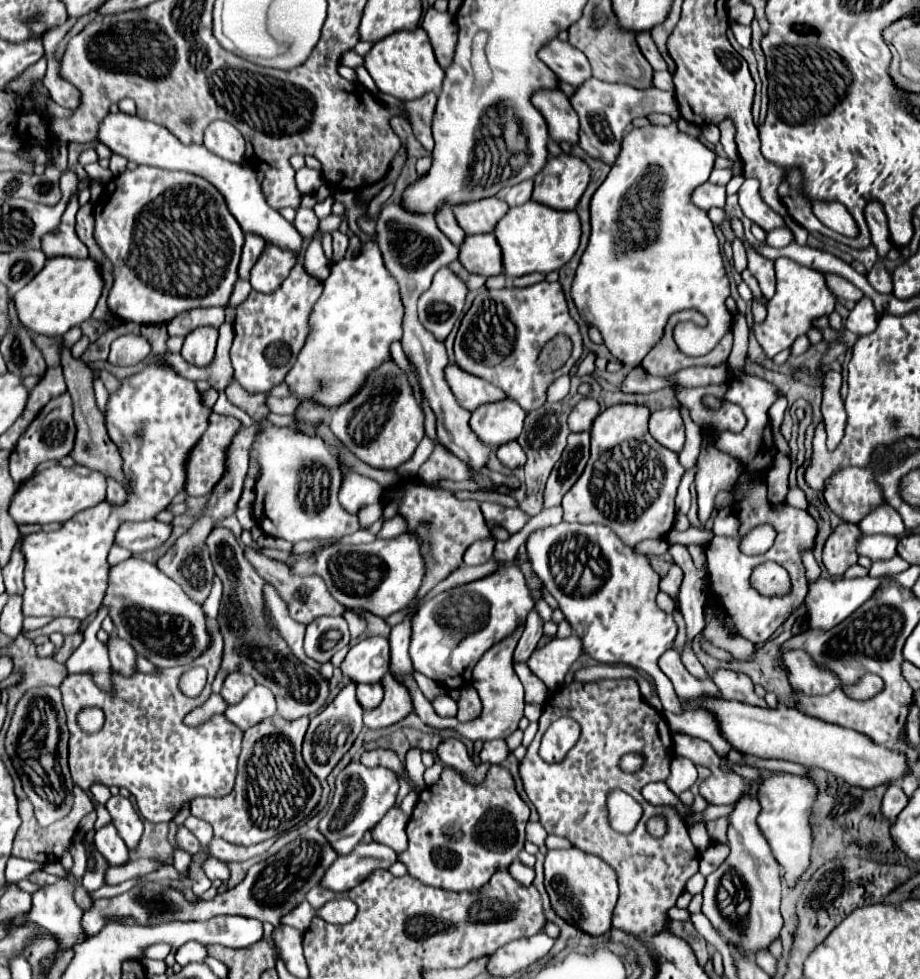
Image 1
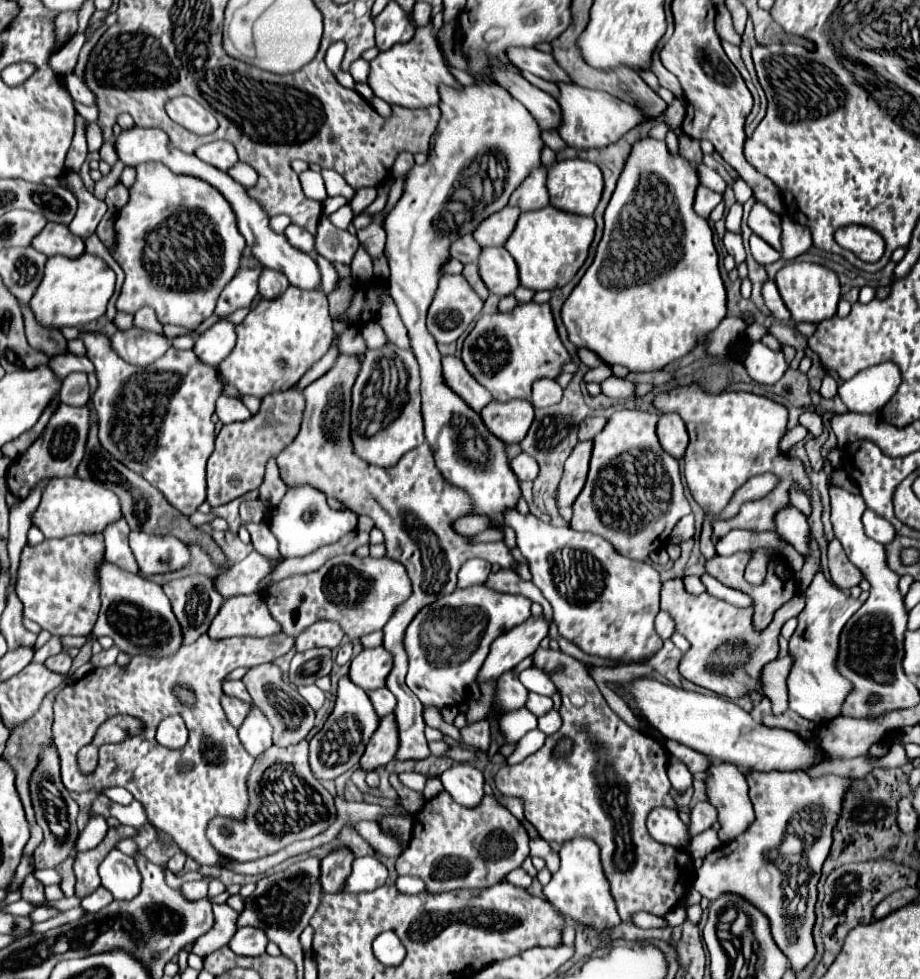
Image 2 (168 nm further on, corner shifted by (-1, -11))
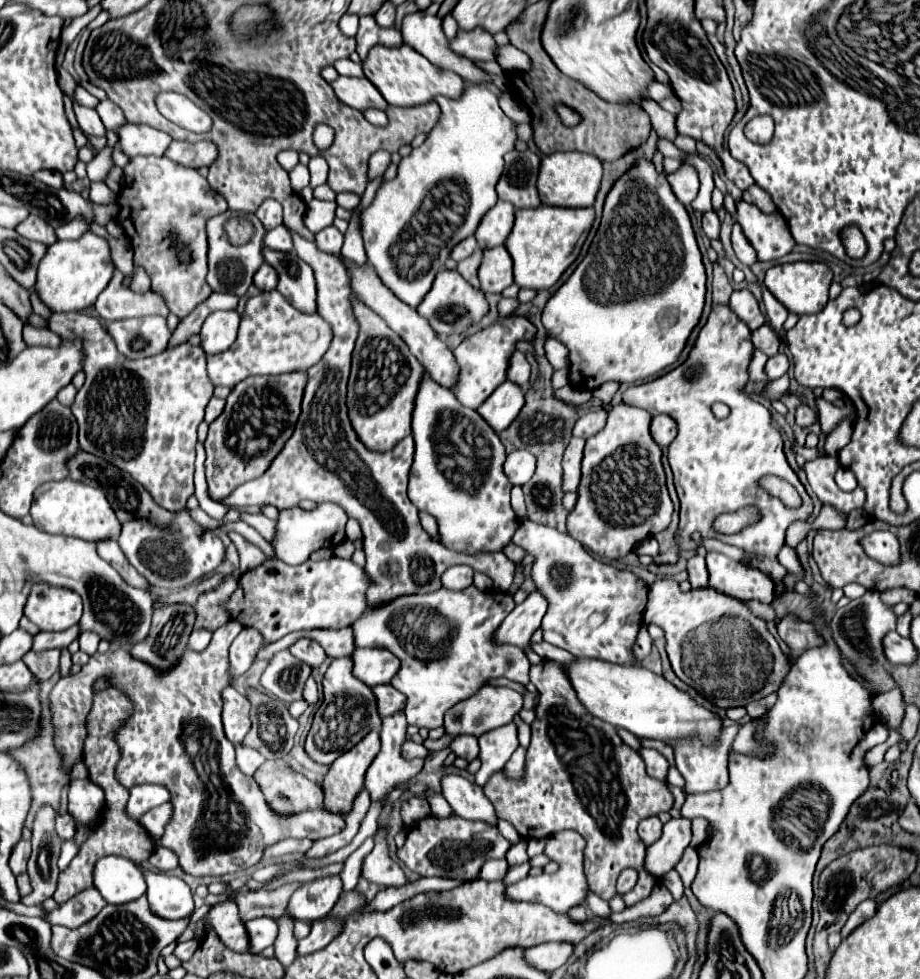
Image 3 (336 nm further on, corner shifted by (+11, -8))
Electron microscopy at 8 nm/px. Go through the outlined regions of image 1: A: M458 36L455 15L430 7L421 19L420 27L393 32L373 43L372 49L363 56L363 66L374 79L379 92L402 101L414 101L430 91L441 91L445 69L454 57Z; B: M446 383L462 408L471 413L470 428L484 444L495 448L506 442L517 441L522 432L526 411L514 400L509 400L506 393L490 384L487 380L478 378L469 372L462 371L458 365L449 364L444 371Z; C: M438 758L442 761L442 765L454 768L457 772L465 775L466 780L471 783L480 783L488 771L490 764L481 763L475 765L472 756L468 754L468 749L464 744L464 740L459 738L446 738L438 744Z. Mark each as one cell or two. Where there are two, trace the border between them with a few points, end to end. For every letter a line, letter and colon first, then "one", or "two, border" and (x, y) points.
A: two, border (420, 27), (430, 42), (435, 59), (444, 69)
B: two, border (506, 396), (504, 399), (478, 405), (470, 412)
C: one

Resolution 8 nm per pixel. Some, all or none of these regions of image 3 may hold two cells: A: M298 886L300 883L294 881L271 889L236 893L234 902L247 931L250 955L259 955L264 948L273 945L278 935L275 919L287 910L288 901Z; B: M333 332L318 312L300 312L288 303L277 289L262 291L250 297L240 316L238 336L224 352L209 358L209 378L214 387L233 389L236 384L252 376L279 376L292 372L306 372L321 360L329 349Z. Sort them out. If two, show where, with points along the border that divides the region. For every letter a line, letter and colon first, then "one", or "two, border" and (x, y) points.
A: two, border (274, 919), (271, 916), (259, 916), (244, 922)
B: one

